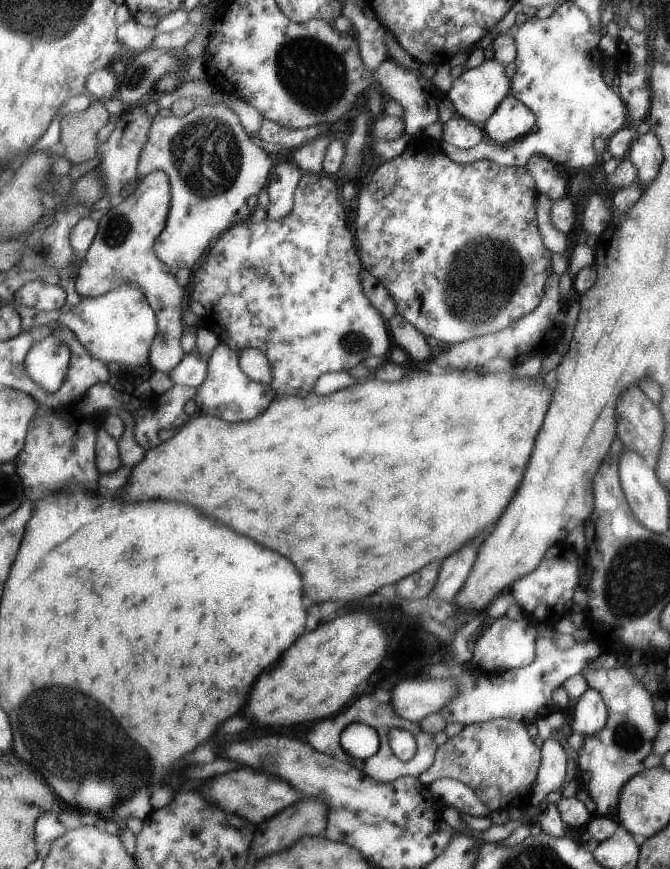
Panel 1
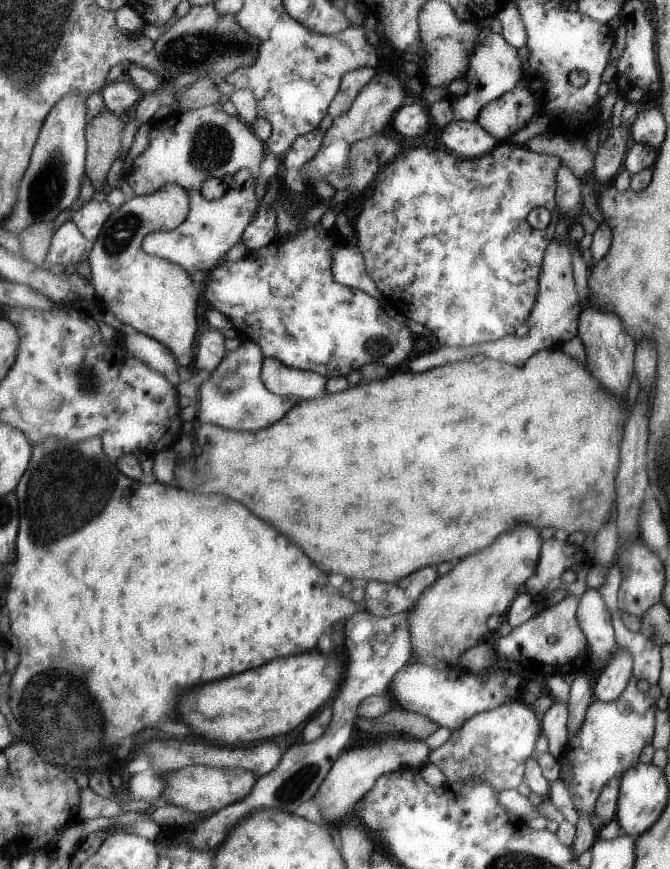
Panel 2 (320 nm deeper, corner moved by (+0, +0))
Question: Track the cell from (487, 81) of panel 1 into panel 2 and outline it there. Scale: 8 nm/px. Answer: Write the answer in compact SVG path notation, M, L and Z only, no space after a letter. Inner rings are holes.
M492 16L478 20L478 30L473 52L470 52L468 60L468 72L465 82L468 84L463 95L444 96L429 106L433 124L437 128L447 126L451 121L475 121L477 113L484 104L511 90L515 85L523 81L521 62L517 57L517 51L499 33L493 33L490 29Z

